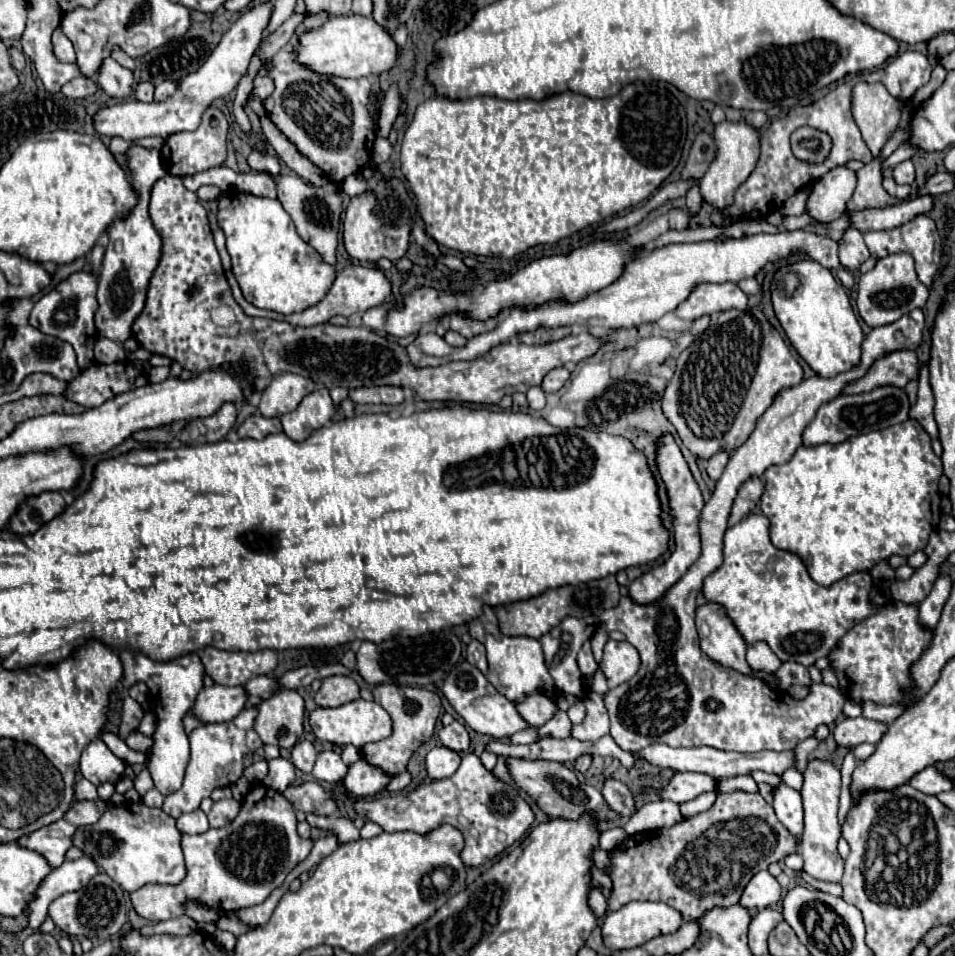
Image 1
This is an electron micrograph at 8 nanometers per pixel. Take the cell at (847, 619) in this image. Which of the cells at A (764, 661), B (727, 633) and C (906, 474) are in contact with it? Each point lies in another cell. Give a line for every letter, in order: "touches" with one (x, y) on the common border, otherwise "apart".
A: touches (769, 647)
B: touches (729, 619)
C: touches (802, 560)

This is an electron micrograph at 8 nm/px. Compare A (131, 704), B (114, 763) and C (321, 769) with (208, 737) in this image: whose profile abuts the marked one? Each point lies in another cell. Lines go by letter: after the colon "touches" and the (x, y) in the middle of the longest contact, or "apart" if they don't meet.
A: apart
B: apart
C: apart

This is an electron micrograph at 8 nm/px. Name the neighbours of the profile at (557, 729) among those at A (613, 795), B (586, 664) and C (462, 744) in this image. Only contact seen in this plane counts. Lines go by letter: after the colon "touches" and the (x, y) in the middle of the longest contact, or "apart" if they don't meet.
A: apart
B: apart
C: apart

